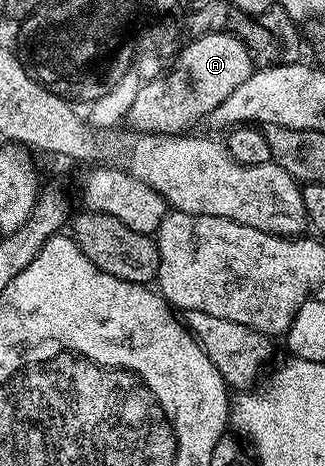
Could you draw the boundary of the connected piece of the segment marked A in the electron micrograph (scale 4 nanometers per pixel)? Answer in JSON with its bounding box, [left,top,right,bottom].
[128,31,256,135]

